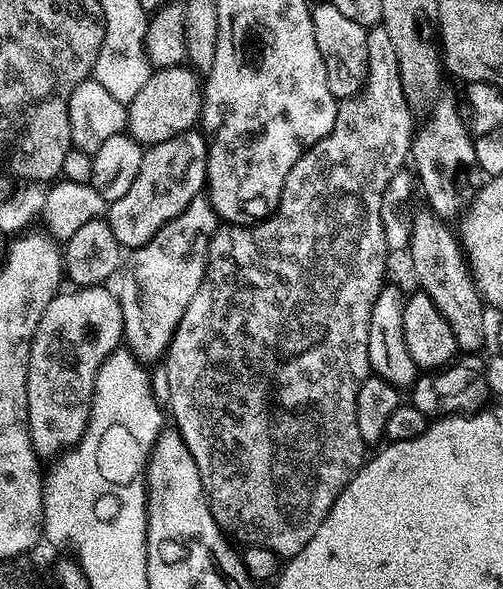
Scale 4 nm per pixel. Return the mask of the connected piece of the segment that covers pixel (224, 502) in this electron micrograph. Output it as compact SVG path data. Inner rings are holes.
M383 26L370 28L368 29L368 78L364 87L356 95L337 103L334 126L330 130L330 134L326 138L319 140L307 152L304 152L302 158L298 158L298 162L294 162L294 170L290 170L290 174L286 174L286 186L282 186L282 198L278 202L276 211L271 216L268 216L265 220L257 220L255 224L225 223L223 226L217 227L208 247L208 265L204 271L202 286L198 286L198 294L194 294L194 299L190 301L190 306L186 306L186 314L182 314L182 322L178 322L176 333L173 334L172 341L168 343L168 351L162 360L162 371L170 384L170 398L167 407L172 410L172 416L176 419L173 420L174 427L182 434L182 438L186 442L186 446L190 450L194 462L198 466L198 474L202 478L204 495L208 497L208 505L212 508L216 525L227 533L229 537L237 536L238 539L245 540L244 544L248 546L256 545L258 547L265 547L266 550L275 552L280 558L296 556L298 550L302 550L302 546L306 546L306 542L310 542L310 538L314 538L314 530L318 530L318 526L322 526L322 522L326 518L330 506L334 506L338 494L349 484L353 476L356 475L356 471L364 465L366 459L366 453L364 453L366 451L366 445L362 434L358 434L356 403L358 402L358 390L362 386L364 379L370 374L368 366L370 314L374 310L374 302L378 298L378 294L386 286L384 271L387 270L388 259L390 259L390 253L386 246L386 234L382 230L382 214L380 213L382 210L382 194L386 190L390 178L394 178L394 174L405 167L404 159L405 162L409 159L414 137L414 124L412 126L412 120L414 120L414 113L408 108L406 94L402 90L402 78L398 74L398 54L396 53L394 42L390 38L390 34L386 34Z

